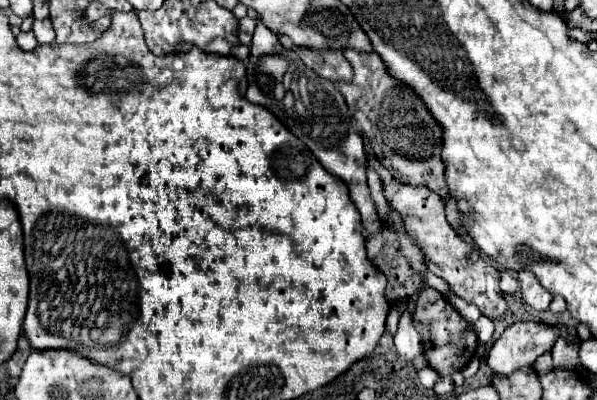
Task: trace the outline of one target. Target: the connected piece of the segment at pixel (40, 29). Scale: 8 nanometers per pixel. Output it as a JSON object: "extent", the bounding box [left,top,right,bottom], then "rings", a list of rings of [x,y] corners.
{"extent":[31,18,55,44],"rings":[[[50,18],[35,20],[31,30],[33,30],[33,34],[35,34],[39,44],[51,44],[55,40],[55,31],[53,30]]]}

